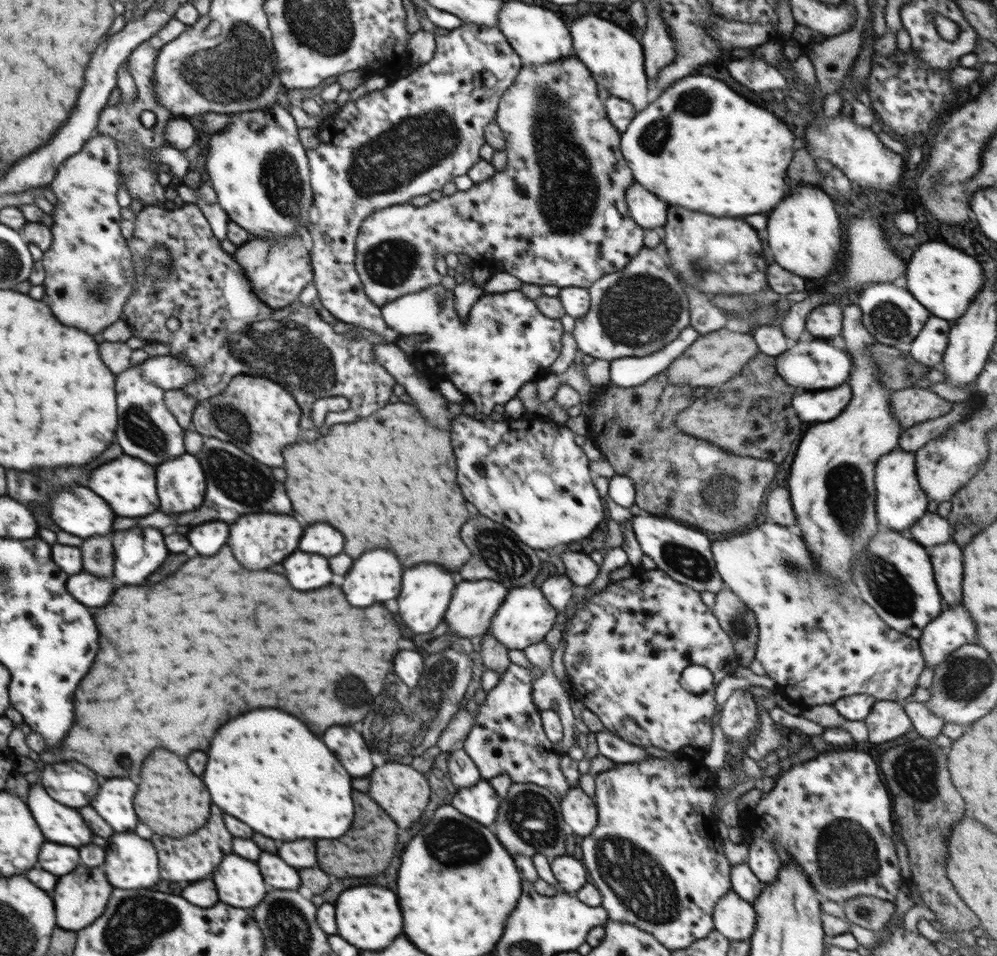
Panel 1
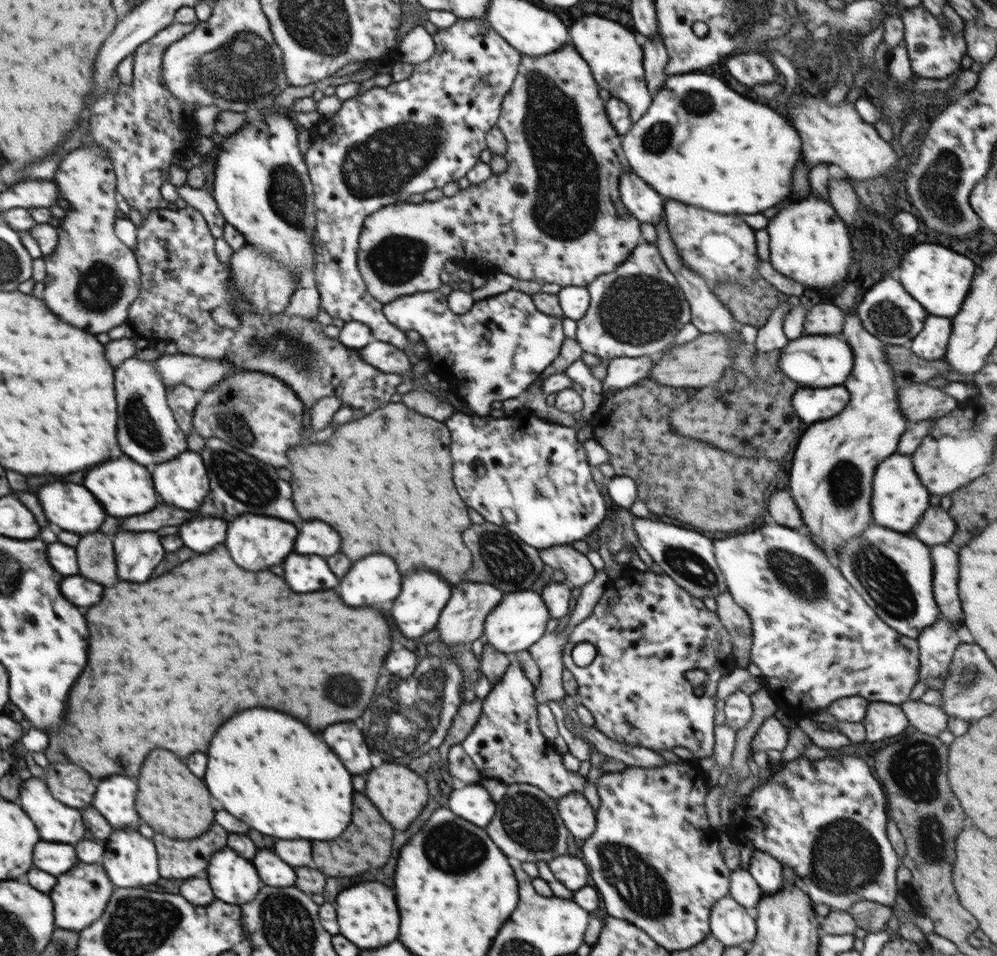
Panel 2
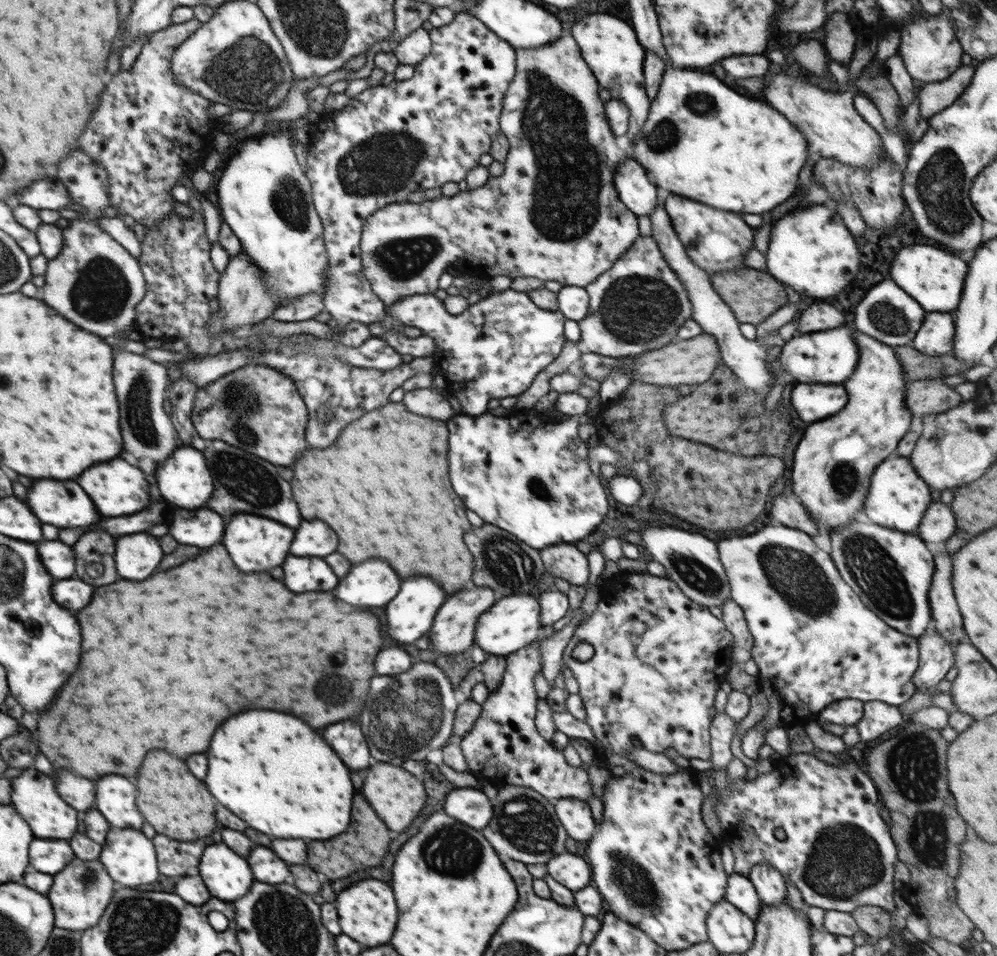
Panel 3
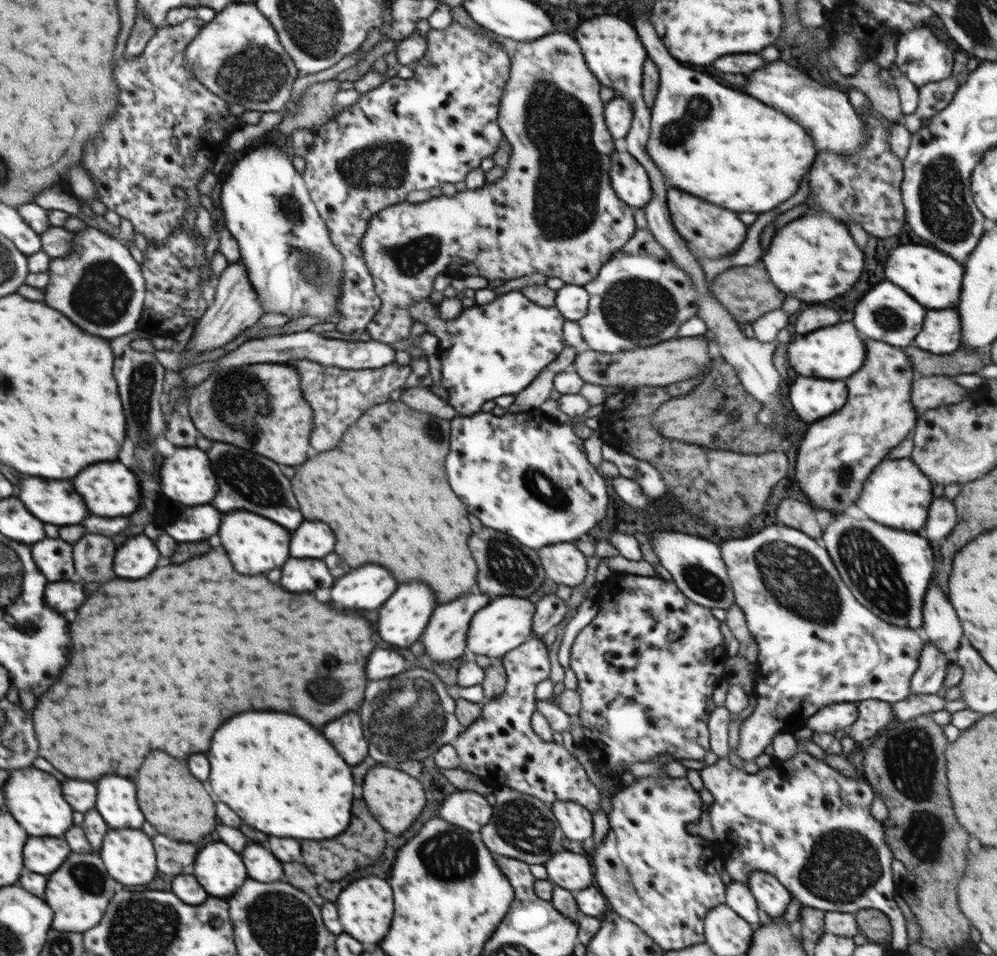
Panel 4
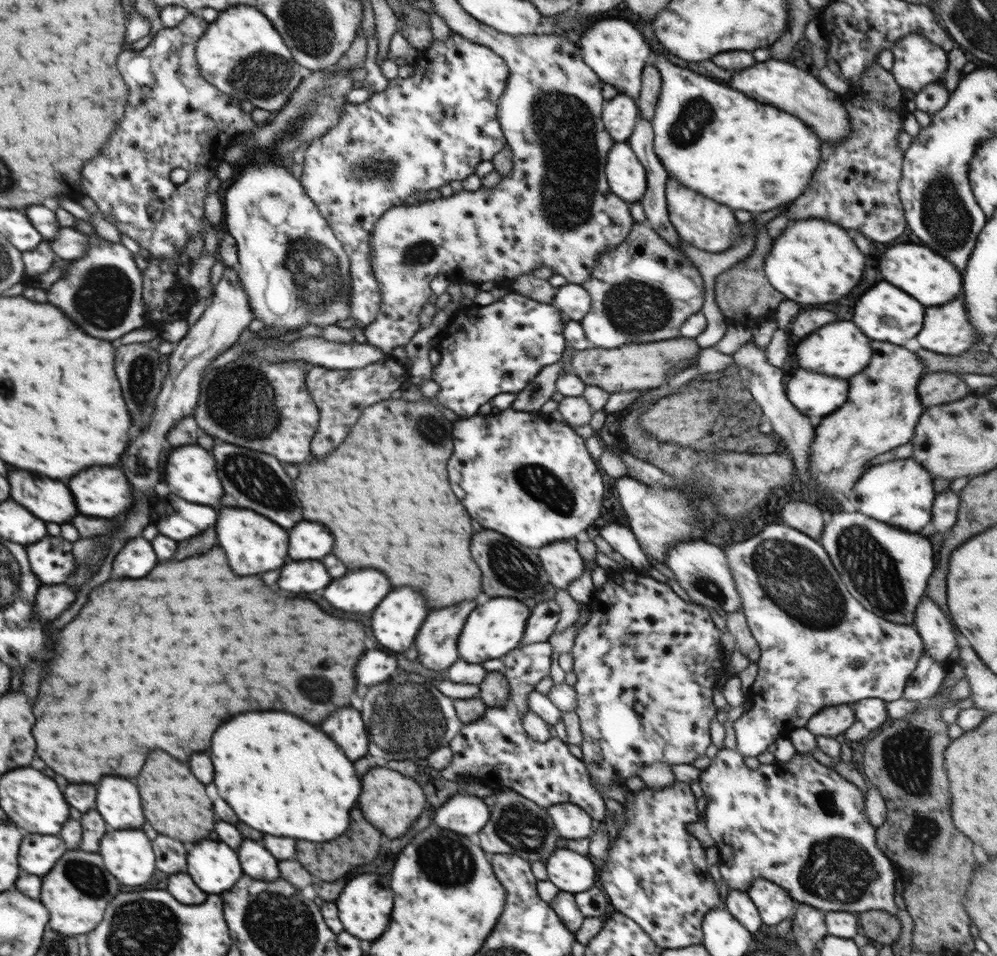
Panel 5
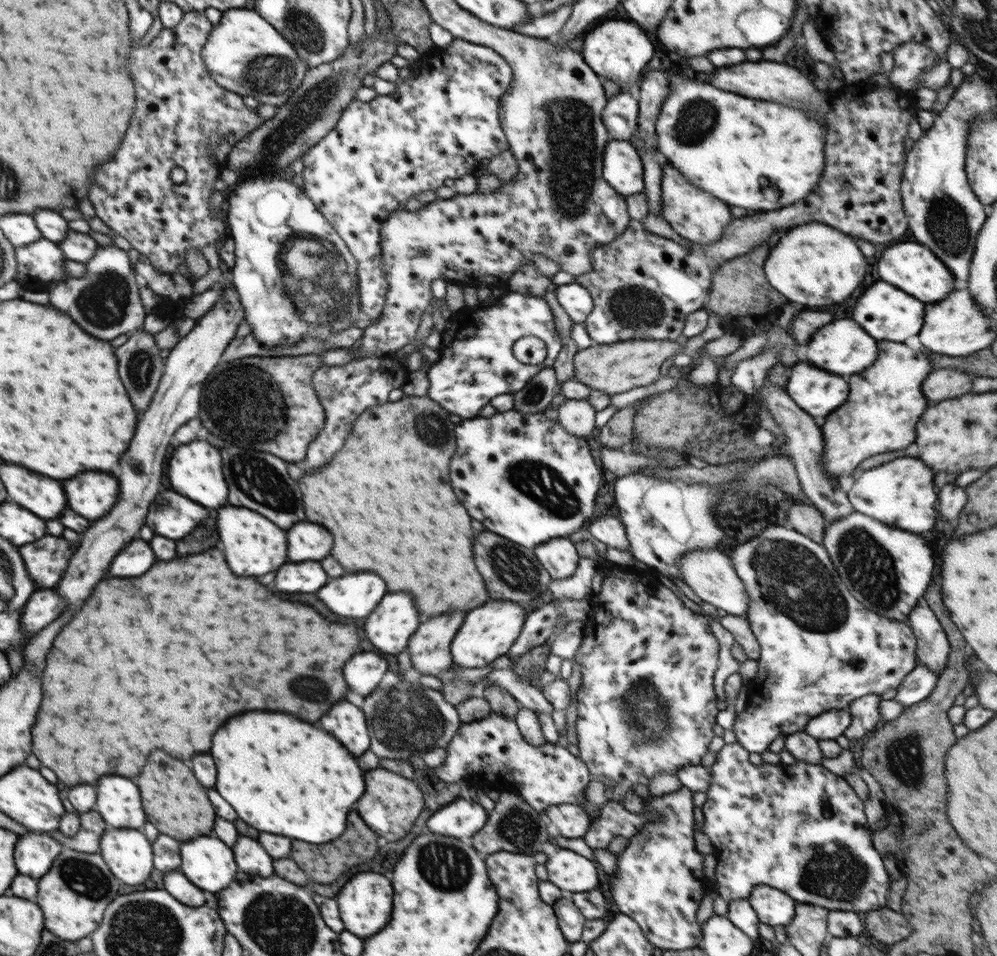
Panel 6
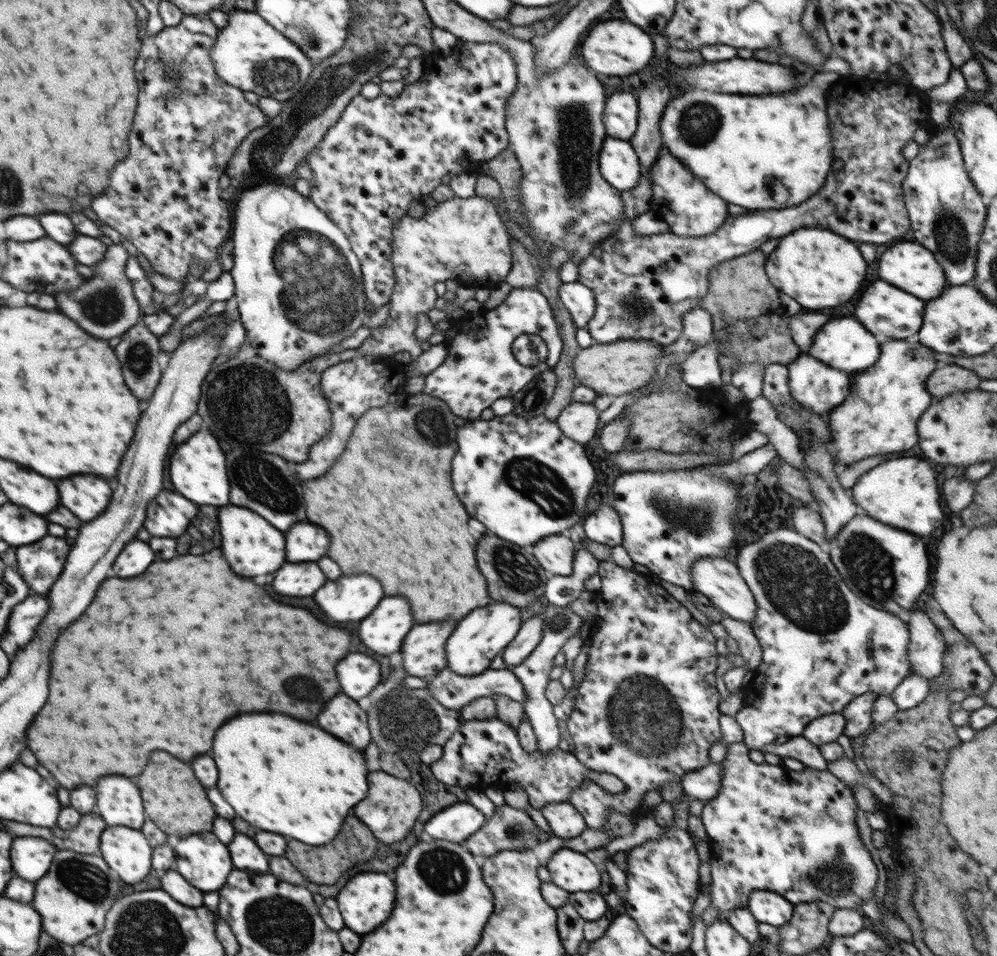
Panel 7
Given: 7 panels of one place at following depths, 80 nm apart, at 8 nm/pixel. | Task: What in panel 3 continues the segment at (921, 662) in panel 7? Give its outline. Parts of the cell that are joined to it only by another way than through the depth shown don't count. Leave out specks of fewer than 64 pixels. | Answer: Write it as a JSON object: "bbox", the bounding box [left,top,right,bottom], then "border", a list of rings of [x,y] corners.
{"bbox":[929,550,963,644],"border":[[[946,550],[933,555],[935,571],[929,588],[931,613],[936,623],[936,634],[948,639],[950,644],[958,644],[963,637],[962,616],[954,598],[952,588],[952,558]]]}

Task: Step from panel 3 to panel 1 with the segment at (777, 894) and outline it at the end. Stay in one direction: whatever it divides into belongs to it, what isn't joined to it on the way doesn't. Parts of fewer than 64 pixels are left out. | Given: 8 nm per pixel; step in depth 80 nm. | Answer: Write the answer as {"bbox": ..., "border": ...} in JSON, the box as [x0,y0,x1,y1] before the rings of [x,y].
{"bbox":[746,837,781,884],"border":[[[756,837],[749,844],[746,863],[764,884],[774,882],[781,867],[780,857],[773,843],[767,838]]]}

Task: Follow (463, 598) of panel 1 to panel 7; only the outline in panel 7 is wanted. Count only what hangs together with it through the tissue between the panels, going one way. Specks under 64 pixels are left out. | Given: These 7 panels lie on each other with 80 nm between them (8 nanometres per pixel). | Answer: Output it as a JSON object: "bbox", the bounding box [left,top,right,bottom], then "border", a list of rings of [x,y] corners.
{"bbox":[402,622,456,678],"border":[[[430,622],[410,630],[402,646],[403,668],[408,676],[432,678],[448,667],[446,642],[456,622]]]}

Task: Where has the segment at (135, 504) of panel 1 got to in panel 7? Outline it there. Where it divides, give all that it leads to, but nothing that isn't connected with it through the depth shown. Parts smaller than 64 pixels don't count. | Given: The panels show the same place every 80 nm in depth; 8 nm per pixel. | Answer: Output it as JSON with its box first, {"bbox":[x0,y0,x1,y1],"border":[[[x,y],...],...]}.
{"bbox":[58,474,112,522],"border":[[[80,474],[74,478],[66,478],[58,484],[60,502],[66,506],[74,516],[88,522],[100,516],[112,498],[112,488],[104,478]]]}

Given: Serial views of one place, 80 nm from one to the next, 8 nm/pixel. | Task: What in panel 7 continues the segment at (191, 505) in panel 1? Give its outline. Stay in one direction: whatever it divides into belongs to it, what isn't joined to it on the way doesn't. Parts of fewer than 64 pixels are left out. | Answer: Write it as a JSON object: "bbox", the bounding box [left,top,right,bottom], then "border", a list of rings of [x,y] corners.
{"bbox":[170,429,230,506],"border":[[[208,429],[194,433],[188,442],[176,448],[170,456],[170,476],[176,492],[186,496],[196,504],[210,504],[210,506],[226,506],[230,494],[230,482],[226,474],[226,448],[218,446],[218,440],[208,432]]]}

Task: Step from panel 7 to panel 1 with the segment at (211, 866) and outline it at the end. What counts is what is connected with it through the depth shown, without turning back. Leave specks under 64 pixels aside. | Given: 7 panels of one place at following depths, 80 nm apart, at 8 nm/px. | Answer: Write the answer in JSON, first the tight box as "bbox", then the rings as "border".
{"bbox":[212,854,266,915],"border":[[[236,854],[224,856],[224,862],[220,862],[212,879],[222,902],[246,910],[250,915],[266,896],[260,868]]]}

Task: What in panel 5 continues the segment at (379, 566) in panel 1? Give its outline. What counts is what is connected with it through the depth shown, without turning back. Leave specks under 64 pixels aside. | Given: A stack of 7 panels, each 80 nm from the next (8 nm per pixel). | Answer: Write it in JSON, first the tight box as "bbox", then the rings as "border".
{"bbox":[324,568,392,614],"border":[[[366,568],[350,572],[340,580],[334,580],[326,588],[324,598],[342,612],[368,614],[386,598],[390,590],[392,586],[384,574]]]}

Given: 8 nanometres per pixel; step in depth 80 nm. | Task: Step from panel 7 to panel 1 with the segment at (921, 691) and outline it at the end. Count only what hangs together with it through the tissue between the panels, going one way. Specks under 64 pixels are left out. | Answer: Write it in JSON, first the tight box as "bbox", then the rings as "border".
{"bbox":[918,604,977,670],"border":[[[962,604],[944,606],[944,610],[925,625],[918,643],[925,666],[936,670],[956,649],[977,643],[976,624]]]}

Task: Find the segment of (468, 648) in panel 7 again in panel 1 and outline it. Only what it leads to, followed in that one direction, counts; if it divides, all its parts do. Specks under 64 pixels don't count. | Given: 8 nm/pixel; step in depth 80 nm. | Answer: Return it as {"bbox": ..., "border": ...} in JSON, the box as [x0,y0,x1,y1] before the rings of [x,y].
{"bbox":[488,583,558,651],"border":[[[539,583],[530,588],[516,588],[516,590],[508,591],[502,606],[492,617],[488,632],[496,638],[496,642],[500,642],[508,651],[524,651],[524,648],[545,640],[546,635],[555,624],[554,621],[558,618],[557,613],[557,610],[544,596]]]}

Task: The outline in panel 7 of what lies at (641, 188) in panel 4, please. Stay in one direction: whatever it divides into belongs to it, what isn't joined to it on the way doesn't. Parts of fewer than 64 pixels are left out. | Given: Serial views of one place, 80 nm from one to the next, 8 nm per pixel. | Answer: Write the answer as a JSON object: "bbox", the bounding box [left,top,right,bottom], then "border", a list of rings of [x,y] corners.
{"bbox":[599,136,640,192],"border":[[[607,136],[599,155],[600,175],[620,192],[632,191],[640,181],[640,162],[632,143]]]}

